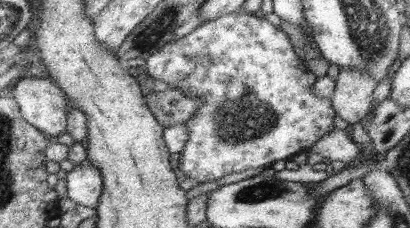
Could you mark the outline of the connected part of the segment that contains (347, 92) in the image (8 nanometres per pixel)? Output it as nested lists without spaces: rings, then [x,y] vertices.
[[[341,68],[329,99],[337,115],[350,125],[359,123],[371,111],[377,82],[365,72]]]

